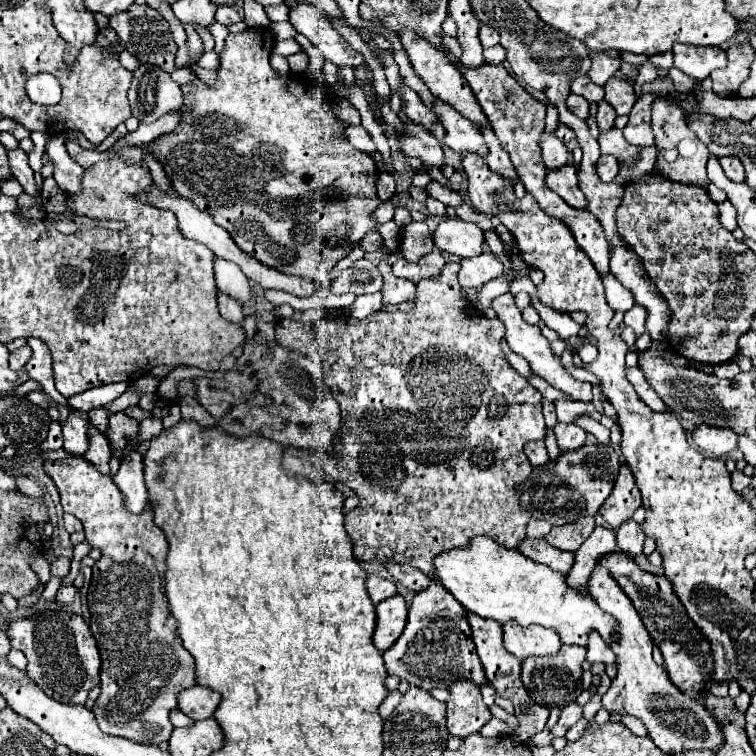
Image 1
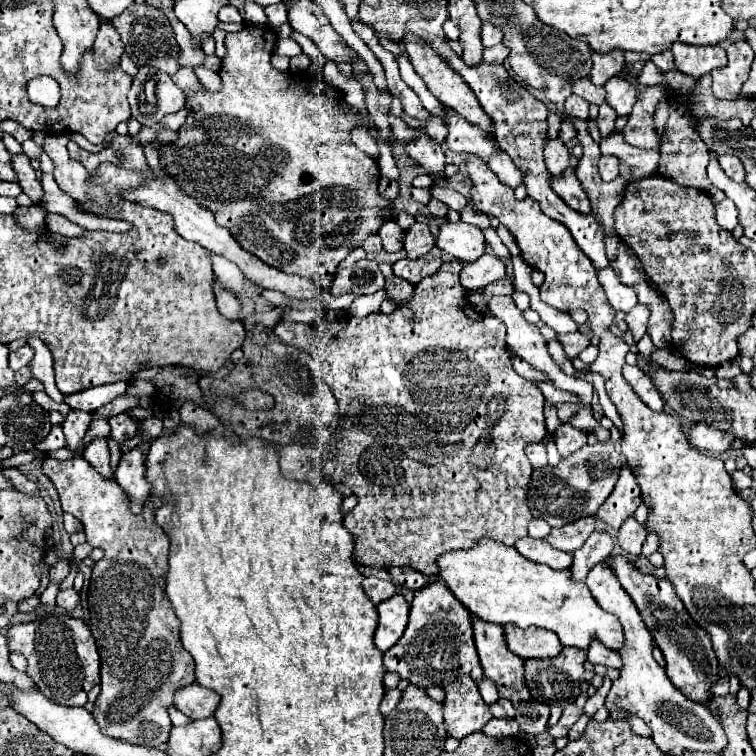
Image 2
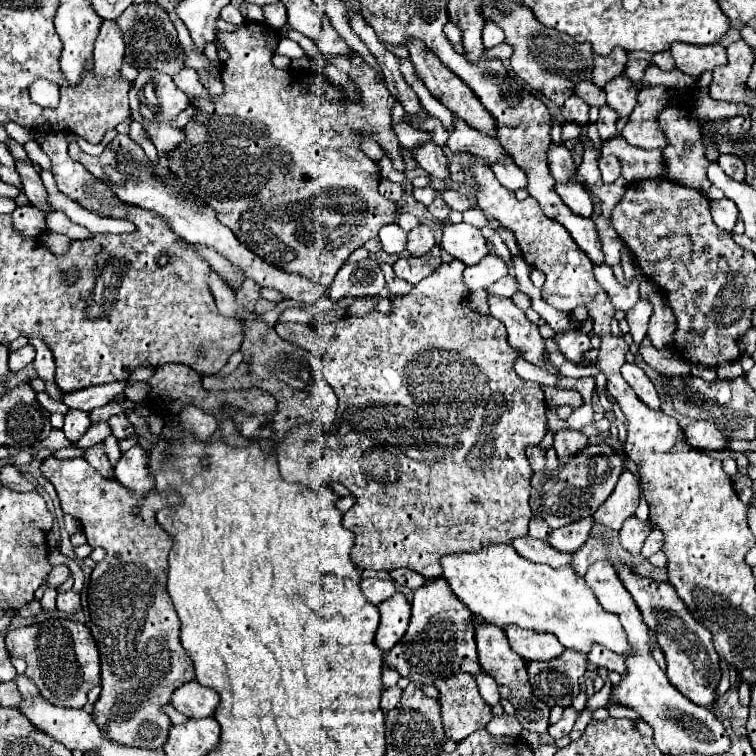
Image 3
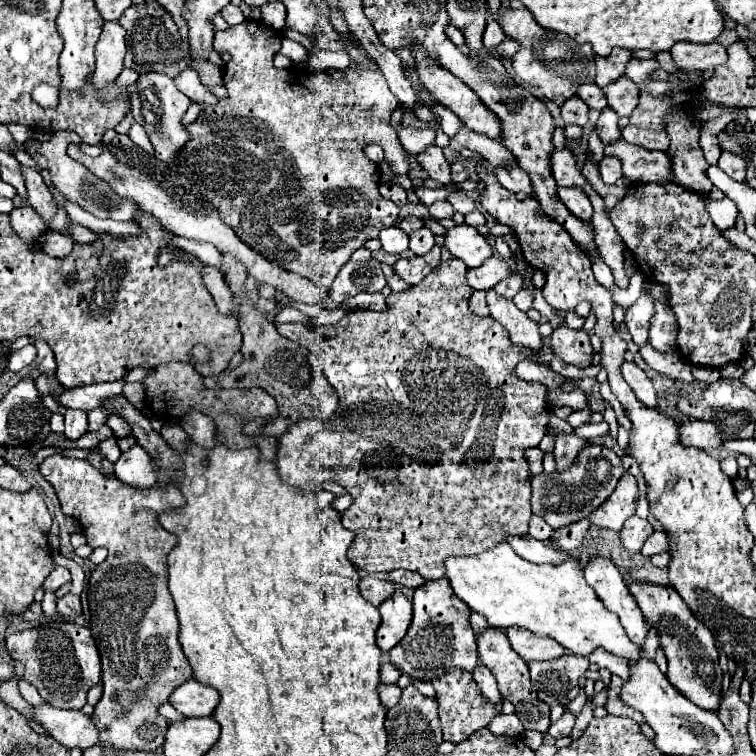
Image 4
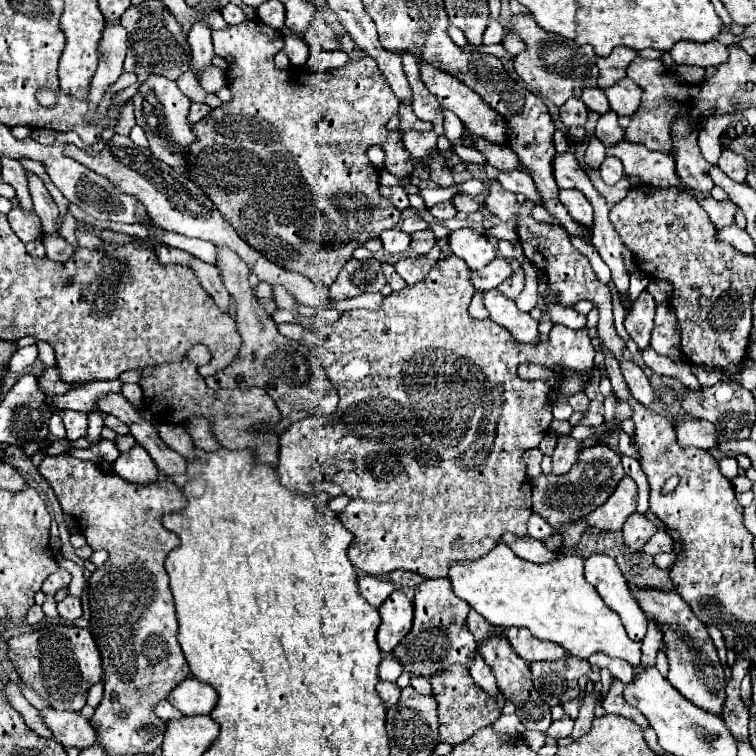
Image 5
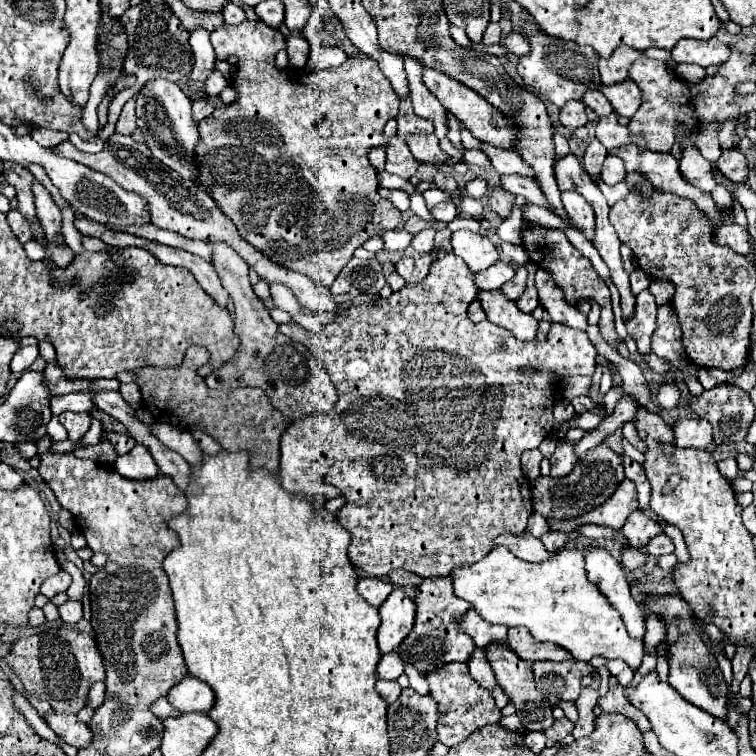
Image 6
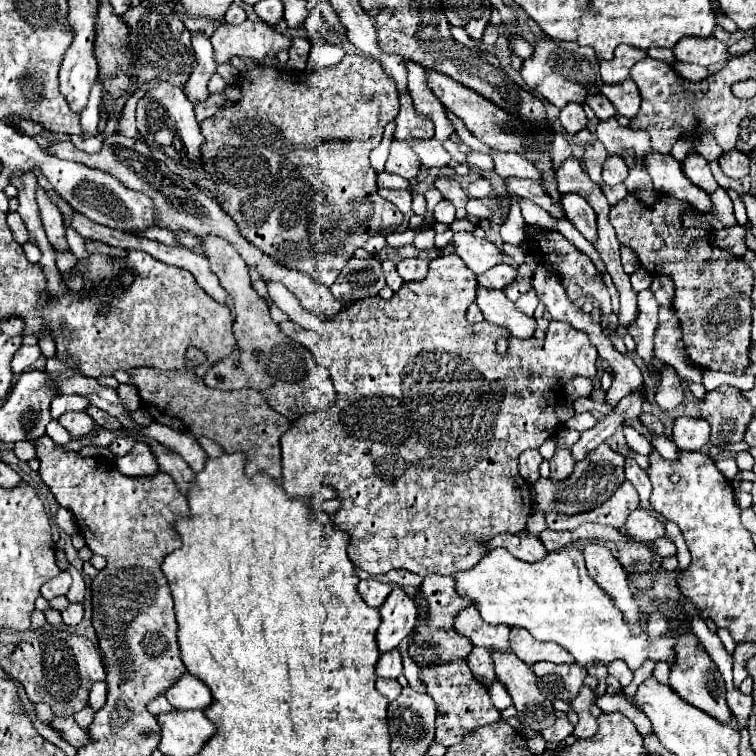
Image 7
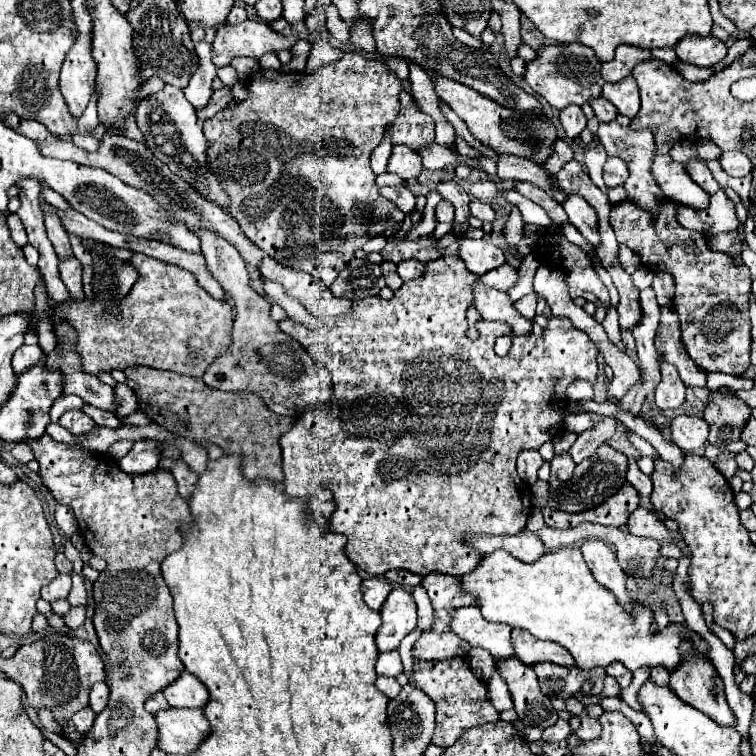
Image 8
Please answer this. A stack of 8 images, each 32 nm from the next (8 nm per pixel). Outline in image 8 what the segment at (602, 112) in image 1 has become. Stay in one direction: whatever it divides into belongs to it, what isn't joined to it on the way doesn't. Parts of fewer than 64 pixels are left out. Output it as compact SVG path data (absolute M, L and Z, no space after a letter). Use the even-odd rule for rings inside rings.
M612 120L612 122L606 122L606 124L600 124L598 126L598 140L606 148L608 156L618 156L618 158L622 158L628 164L630 176L624 182L624 188L628 192L628 198L630 200L636 200L636 204L640 204L642 208L648 208L648 210L656 208L656 204L660 204L660 200L664 200L664 194L660 192L660 188L656 188L656 182L652 180L652 174L650 174L652 156L656 154L652 132L650 130L624 128L616 120Z

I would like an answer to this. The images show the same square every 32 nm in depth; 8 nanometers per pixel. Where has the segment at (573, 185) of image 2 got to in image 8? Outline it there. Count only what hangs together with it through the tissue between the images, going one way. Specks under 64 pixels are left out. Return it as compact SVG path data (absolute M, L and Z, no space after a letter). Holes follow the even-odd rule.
M568 196L562 202L562 208L568 214L570 224L574 224L578 228L578 232L592 244L600 244L600 236L598 236L598 220L596 220L596 212L594 208L582 198L582 196Z

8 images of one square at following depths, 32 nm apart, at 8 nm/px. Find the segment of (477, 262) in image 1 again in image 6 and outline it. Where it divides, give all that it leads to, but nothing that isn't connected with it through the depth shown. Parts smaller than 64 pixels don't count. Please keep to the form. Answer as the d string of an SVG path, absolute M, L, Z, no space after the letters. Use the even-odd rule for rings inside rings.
M496 260L492 268L474 274L474 284L478 290L492 290L492 288L500 288L512 276L514 276L514 268L504 260Z

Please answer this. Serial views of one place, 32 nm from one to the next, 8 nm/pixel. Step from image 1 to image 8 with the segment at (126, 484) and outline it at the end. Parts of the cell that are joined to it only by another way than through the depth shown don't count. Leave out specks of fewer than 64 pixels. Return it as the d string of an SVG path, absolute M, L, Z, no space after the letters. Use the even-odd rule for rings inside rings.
M140 440L134 442L132 450L118 460L118 466L122 472L126 474L150 474L158 470L158 456L156 456L156 448L152 448L152 444L156 444L154 440Z

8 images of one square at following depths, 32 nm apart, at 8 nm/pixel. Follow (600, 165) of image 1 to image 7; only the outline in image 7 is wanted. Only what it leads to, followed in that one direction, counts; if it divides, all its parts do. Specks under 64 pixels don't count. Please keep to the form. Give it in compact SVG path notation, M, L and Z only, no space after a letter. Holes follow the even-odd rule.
M608 156L604 162L604 170L602 170L604 184L616 186L616 184L624 182L626 176L628 176L628 168L626 168L624 160L620 156Z

